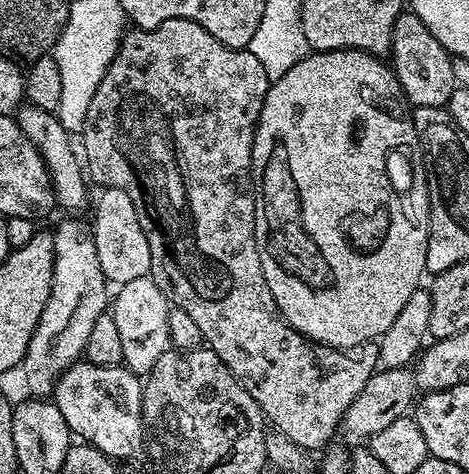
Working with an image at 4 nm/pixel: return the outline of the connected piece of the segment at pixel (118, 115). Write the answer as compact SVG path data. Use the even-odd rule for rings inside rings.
M175 18L174 20L166 20L162 24L158 24L152 30L142 30L132 28L125 33L124 39L120 42L118 52L114 56L114 60L110 64L110 68L106 72L106 76L102 76L102 84L98 84L98 88L94 92L94 100L90 100L90 112L86 112L86 124L82 131L82 139L84 138L84 146L82 142L82 157L86 163L86 174L93 183L97 182L97 187L103 188L122 188L122 192L126 192L126 196L130 196L130 201L134 204L134 212L138 212L138 224L142 224L142 232L146 232L146 240L150 244L150 268L152 273L150 277L154 280L154 284L158 284L158 288L162 288L162 292L167 296L169 303L173 307L186 312L198 324L203 341L206 343L207 349L215 352L218 360L222 360L222 364L226 364L226 368L230 368L232 375L240 381L242 388L246 388L246 392L250 392L250 396L254 396L254 400L260 406L265 419L271 424L271 427L279 434L290 439L295 446L300 449L311 452L311 450L321 451L325 449L335 438L333 438L336 430L344 421L344 413L346 408L350 408L350 404L354 404L354 396L358 396L358 392L362 392L362 388L366 388L366 380L370 380L370 376L374 373L374 366L368 362L355 362L352 356L345 356L343 353L325 349L321 358L308 358L309 339L298 331L281 316L279 308L276 307L274 296L270 292L270 288L266 284L266 276L262 272L262 260L260 259L260 250L256 247L256 224L258 221L258 198L254 193L254 179L252 177L252 149L254 148L254 132L256 131L256 121L262 112L262 104L266 100L266 92L270 85L270 79L266 76L266 68L262 68L262 63L245 48L243 50L235 50L226 44L222 44L218 40L214 40L214 36L210 36L210 32L206 32L206 28L202 28L202 24L198 24L194 20L186 20L185 18Z

